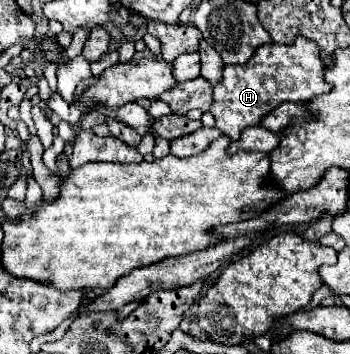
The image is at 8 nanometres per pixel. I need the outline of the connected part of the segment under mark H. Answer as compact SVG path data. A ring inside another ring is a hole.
M297 36L293 44L265 44L253 52L243 66L225 66L223 78L213 86L211 114L217 120L217 128L237 140L249 126L257 126L265 112L277 108L283 102L307 102L319 94L331 90L331 84L323 80L325 66L319 60L319 48L309 38Z

